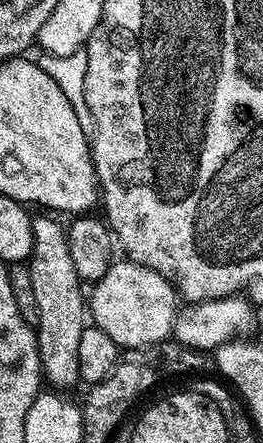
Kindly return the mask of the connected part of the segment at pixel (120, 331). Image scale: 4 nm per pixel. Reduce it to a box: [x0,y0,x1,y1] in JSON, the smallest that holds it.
[89,260,181,350]

